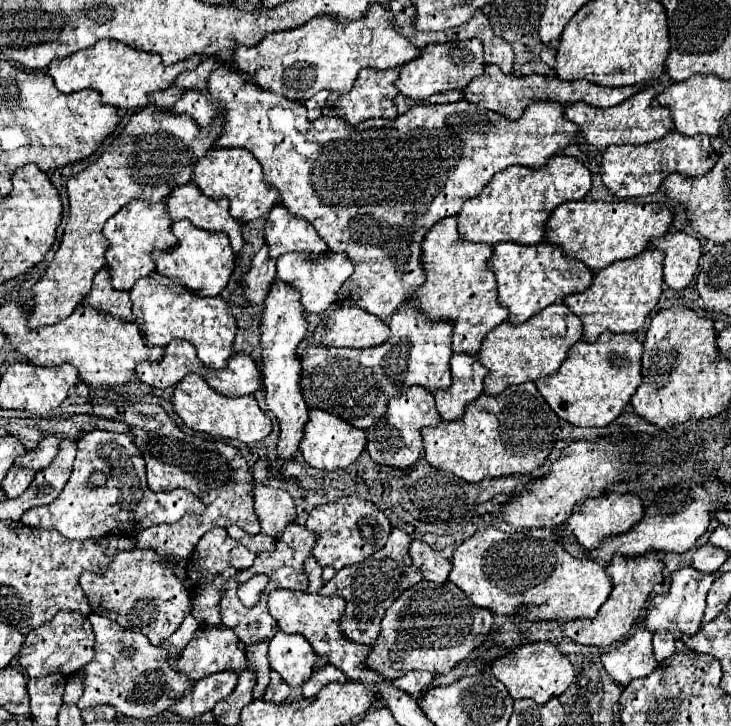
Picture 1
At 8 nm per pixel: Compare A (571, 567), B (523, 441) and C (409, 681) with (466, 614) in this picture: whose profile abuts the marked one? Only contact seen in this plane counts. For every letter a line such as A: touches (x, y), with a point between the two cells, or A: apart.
A: touches (469, 598)
B: apart
C: touches (414, 670)

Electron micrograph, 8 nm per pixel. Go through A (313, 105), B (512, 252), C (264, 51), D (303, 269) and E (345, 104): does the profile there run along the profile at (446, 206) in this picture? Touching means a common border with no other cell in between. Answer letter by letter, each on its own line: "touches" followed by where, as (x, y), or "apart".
A: touches (307, 115)
B: apart
C: touches (261, 87)
D: touches (351, 264)
E: touches (360, 122)

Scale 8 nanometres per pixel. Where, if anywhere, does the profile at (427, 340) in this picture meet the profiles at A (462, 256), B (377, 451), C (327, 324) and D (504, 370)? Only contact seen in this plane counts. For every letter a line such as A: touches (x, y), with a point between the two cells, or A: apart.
A: touches (435, 320)
B: touches (400, 394)
C: touches (357, 348)
D: apart

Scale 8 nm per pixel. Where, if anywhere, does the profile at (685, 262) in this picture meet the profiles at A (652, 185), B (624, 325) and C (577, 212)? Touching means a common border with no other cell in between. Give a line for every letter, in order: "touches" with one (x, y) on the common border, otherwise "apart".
A: apart
B: touches (662, 262)
C: touches (658, 236)

